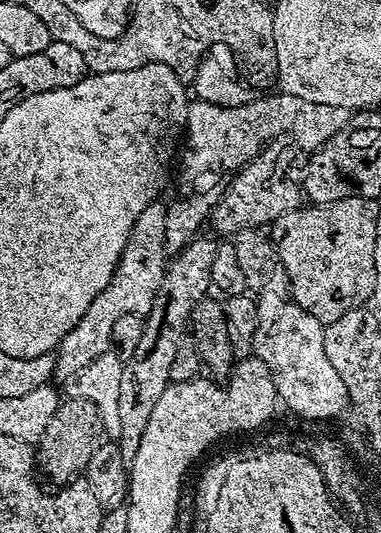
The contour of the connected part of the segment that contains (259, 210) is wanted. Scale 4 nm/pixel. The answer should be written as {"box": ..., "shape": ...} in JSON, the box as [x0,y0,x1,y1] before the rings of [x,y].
{"box":[211,138,310,238],"shape":[[[291,138],[273,140],[262,148],[257,157],[244,168],[238,168],[232,173],[229,189],[225,192],[222,200],[218,199],[214,203],[211,213],[211,225],[217,232],[222,232],[222,237],[229,238],[239,230],[248,228],[265,228],[271,226],[279,217],[288,212],[294,212],[296,208],[302,207],[303,193],[305,190],[305,173],[308,169],[310,157],[306,149],[299,147]]]}

